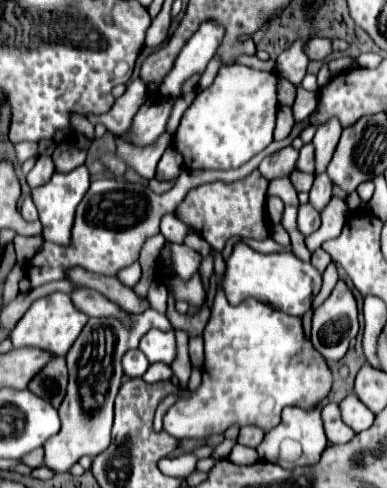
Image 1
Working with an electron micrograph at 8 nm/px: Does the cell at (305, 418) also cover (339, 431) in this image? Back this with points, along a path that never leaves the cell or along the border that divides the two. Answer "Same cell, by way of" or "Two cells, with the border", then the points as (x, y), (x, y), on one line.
Two cells, with the border (321, 405), (321, 418), (323, 419), (325, 434), (329, 442)

